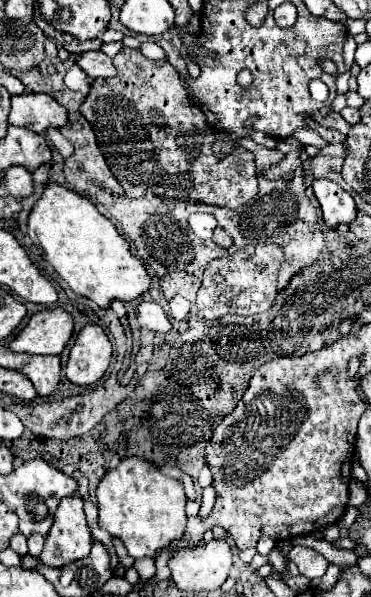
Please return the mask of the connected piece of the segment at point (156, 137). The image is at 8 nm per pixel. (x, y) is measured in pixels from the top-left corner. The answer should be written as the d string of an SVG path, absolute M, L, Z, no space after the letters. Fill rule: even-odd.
M128 47L116 53L112 61L116 67L116 75L110 79L94 79L92 89L80 109L96 133L108 167L112 169L128 197L142 197L146 193L152 193L176 201L202 201L206 205L238 209L258 193L258 171L254 165L254 155L248 149L236 147L234 153L230 153L222 161L216 161L212 153L216 131L208 123L204 111L188 99L178 71L168 61L146 59L138 49Z

